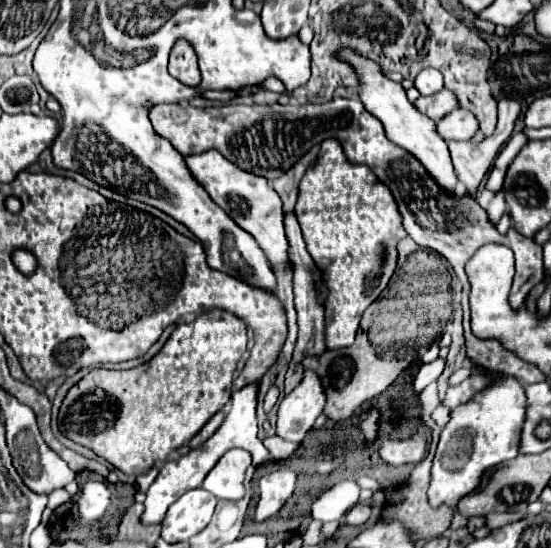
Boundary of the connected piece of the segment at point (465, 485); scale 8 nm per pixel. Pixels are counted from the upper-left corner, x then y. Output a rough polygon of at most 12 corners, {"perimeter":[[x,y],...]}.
{"perimeter":[[511,376],[457,406],[433,458],[429,504],[457,508],[519,454],[527,406]]}

